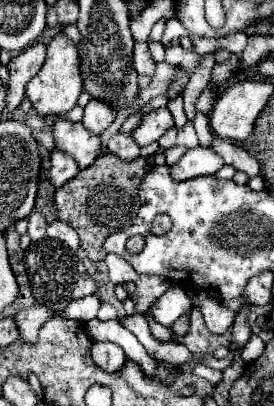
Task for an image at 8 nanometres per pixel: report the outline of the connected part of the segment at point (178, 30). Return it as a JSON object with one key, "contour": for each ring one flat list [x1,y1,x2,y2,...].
{"contour":[[176,17,170,19,170,21,166,21,166,31,164,31,164,37,162,37,162,45,164,45,164,47,170,47,172,41,174,41,176,37,180,37,180,35,188,35,186,29,182,27,182,23,180,23]]}

